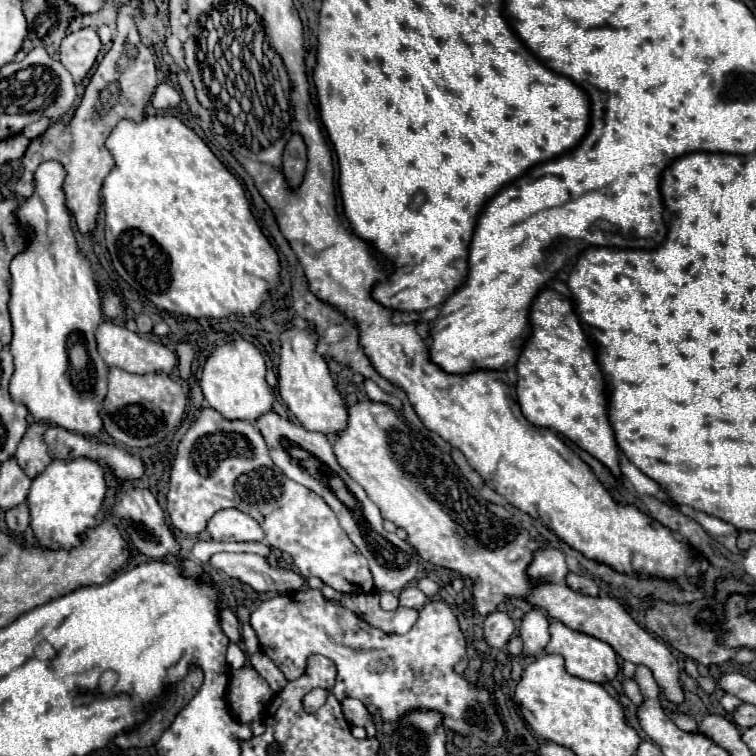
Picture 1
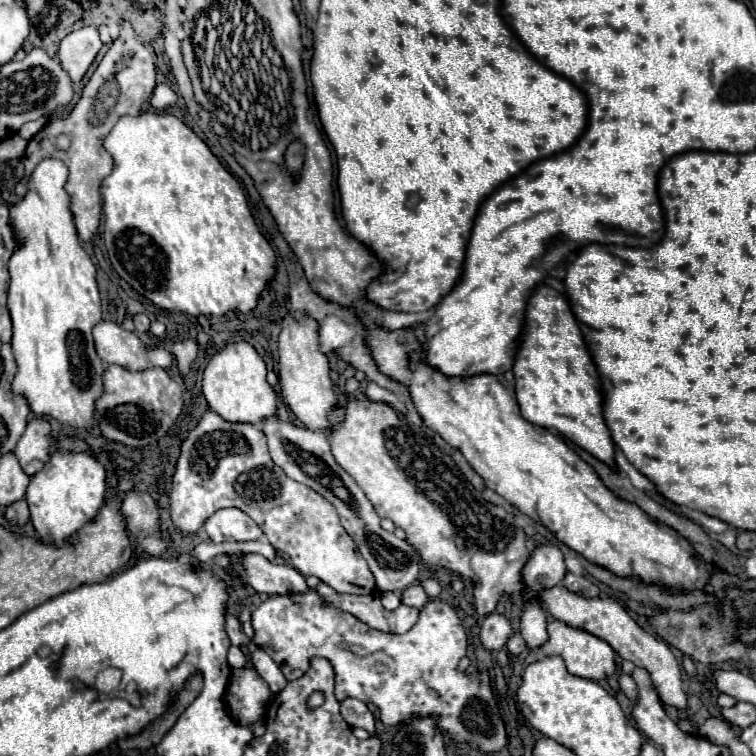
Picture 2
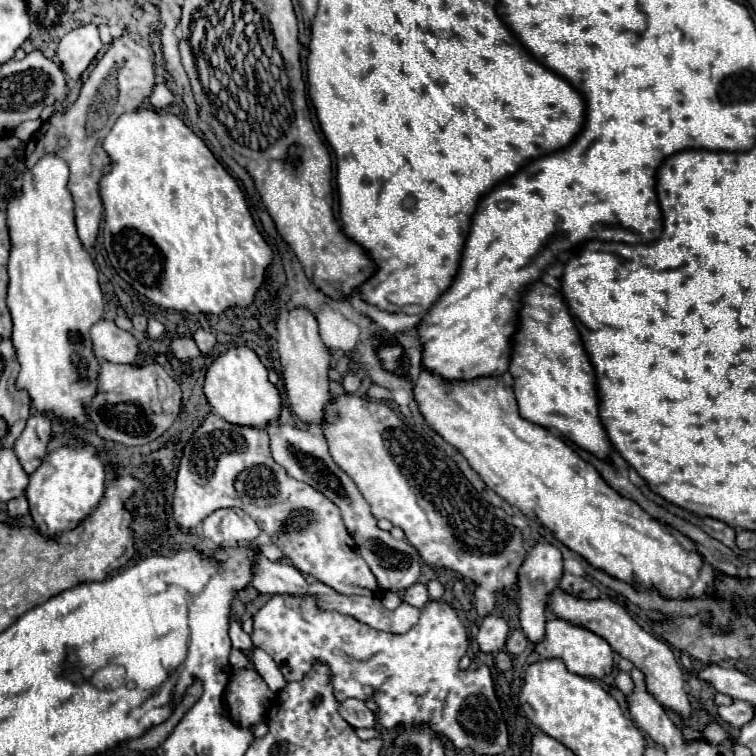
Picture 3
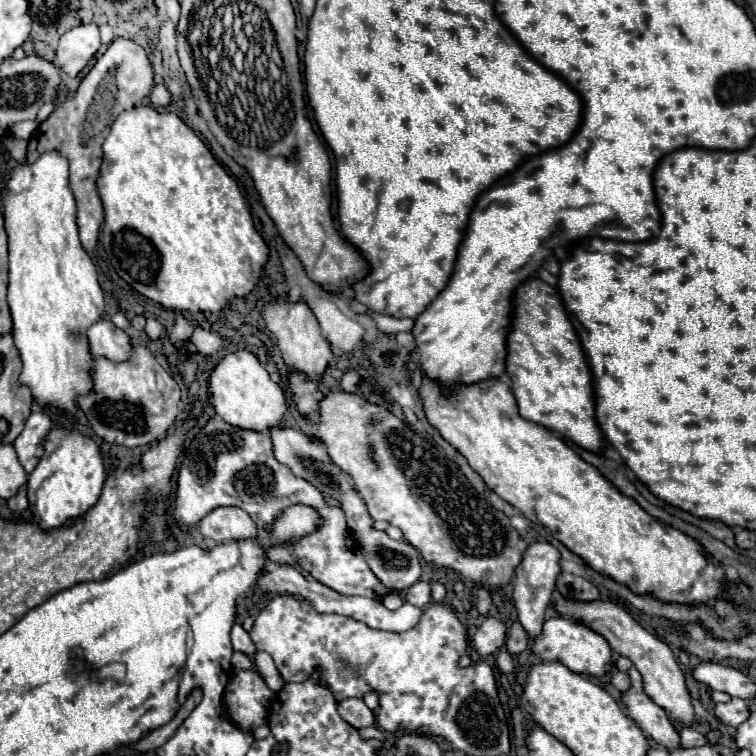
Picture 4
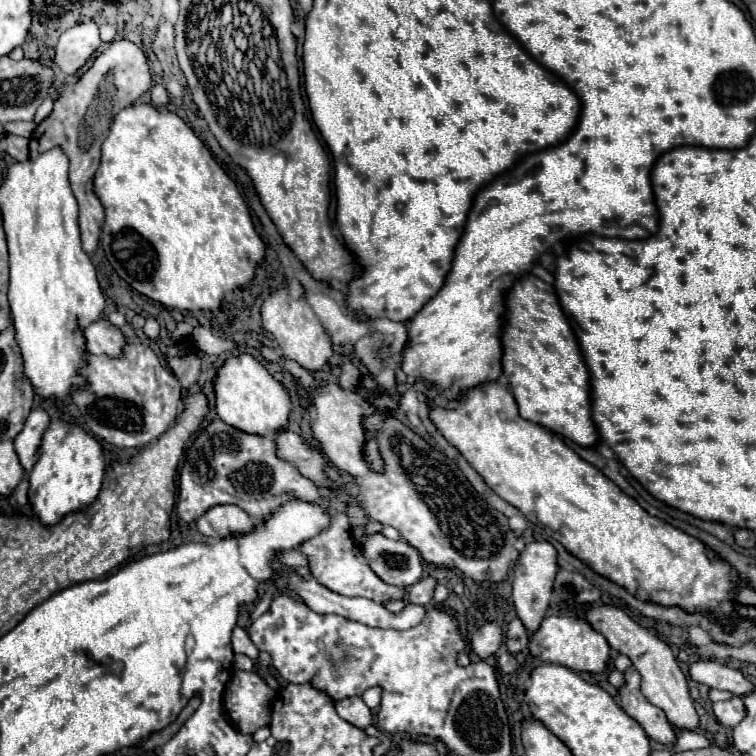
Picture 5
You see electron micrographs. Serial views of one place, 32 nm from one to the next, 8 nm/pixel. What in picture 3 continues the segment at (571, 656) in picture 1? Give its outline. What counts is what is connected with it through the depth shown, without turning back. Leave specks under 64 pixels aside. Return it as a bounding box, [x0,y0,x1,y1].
[536,618,614,680]

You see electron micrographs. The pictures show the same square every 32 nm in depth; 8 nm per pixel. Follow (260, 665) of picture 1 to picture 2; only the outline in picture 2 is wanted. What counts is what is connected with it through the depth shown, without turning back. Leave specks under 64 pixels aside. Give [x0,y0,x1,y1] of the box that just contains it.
[250,648,288,693]

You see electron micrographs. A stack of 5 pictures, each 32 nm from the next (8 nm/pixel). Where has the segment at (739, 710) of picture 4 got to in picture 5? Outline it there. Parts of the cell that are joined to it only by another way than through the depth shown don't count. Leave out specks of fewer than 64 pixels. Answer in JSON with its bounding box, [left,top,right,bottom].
[714,698,744,726]

